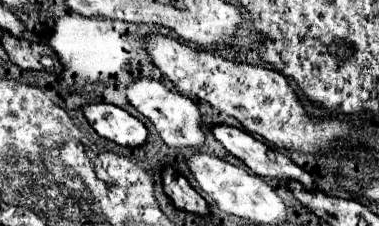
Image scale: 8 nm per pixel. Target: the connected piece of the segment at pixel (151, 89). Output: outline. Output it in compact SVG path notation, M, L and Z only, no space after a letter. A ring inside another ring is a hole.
M136 80L134 84L128 86L126 94L128 94L130 104L156 126L160 138L170 148L200 148L206 144L206 132L202 128L202 114L196 102L192 102L184 94L166 88L158 80Z

